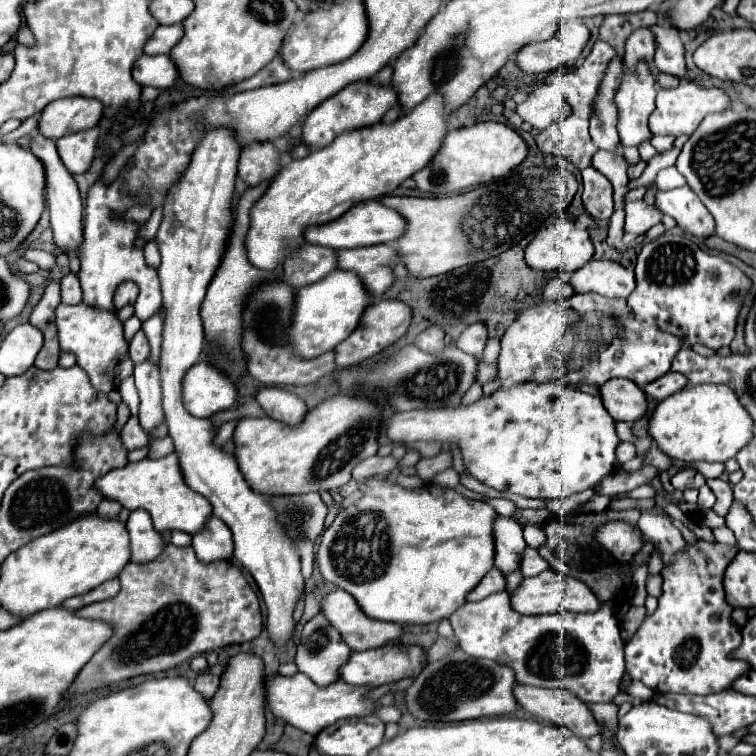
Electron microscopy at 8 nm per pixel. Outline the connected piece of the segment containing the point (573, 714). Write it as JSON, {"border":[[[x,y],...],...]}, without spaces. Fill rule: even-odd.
{"border":[[[515,684],[513,694],[523,710],[533,714],[535,718],[571,728],[581,740],[599,734],[599,724],[595,724],[591,710],[585,706],[585,702],[579,702],[579,698],[571,696],[567,690],[547,690],[527,684]]]}

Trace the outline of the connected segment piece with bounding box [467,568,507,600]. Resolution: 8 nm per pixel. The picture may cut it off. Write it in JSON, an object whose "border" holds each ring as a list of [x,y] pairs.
{"border":[[[493,568],[485,574],[485,578],[477,584],[477,588],[473,588],[469,594],[467,594],[467,600],[483,600],[485,596],[489,594],[495,594],[495,592],[503,592],[505,590],[505,576]]]}

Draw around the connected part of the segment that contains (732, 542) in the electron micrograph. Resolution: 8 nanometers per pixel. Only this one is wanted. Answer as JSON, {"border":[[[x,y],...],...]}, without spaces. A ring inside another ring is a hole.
{"border":[[[727,527],[715,528],[712,529],[712,531],[715,536],[715,539],[718,542],[729,544],[729,546],[737,546],[735,536],[729,528]]]}

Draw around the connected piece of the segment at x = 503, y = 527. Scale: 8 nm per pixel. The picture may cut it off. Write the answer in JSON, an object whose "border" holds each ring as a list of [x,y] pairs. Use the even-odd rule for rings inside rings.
{"border":[[[497,516],[493,522],[493,536],[495,536],[495,566],[503,574],[517,570],[523,548],[527,546],[523,540],[523,526],[513,518]]]}

